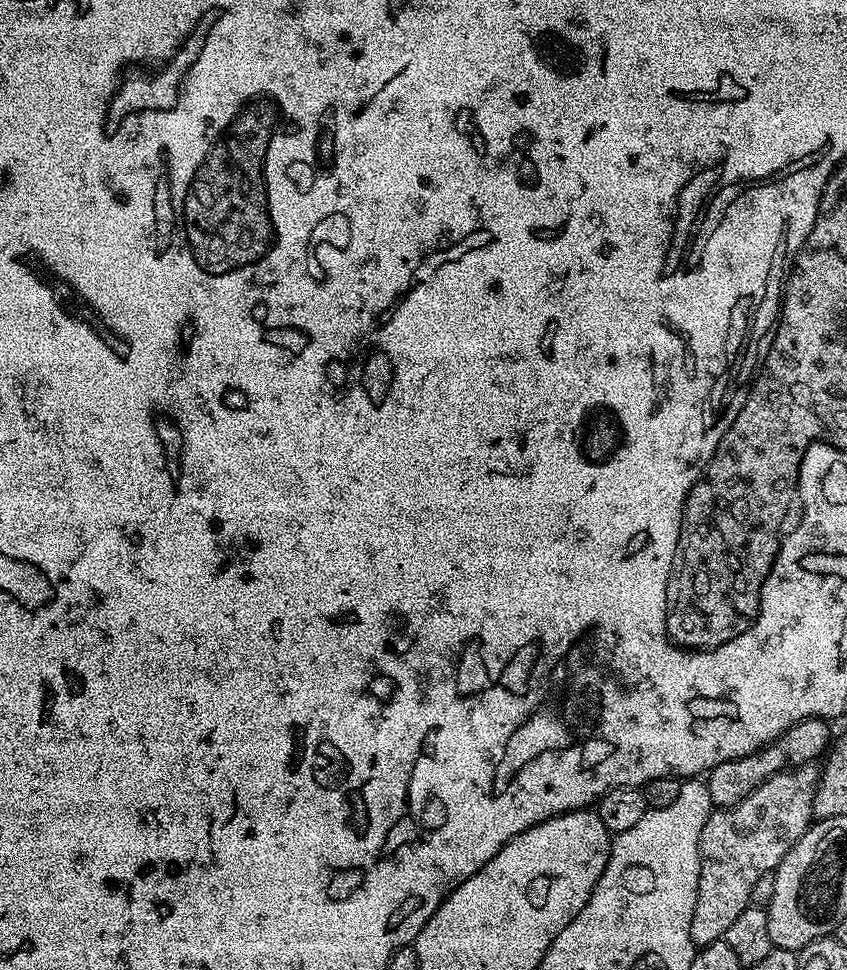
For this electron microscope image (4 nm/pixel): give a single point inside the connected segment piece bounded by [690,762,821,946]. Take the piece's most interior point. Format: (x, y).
(739, 844)

